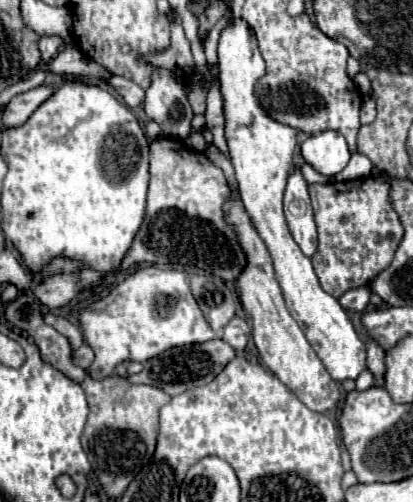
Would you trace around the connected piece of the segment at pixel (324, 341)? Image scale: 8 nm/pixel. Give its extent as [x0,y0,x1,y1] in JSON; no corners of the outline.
[217,16,367,380]

